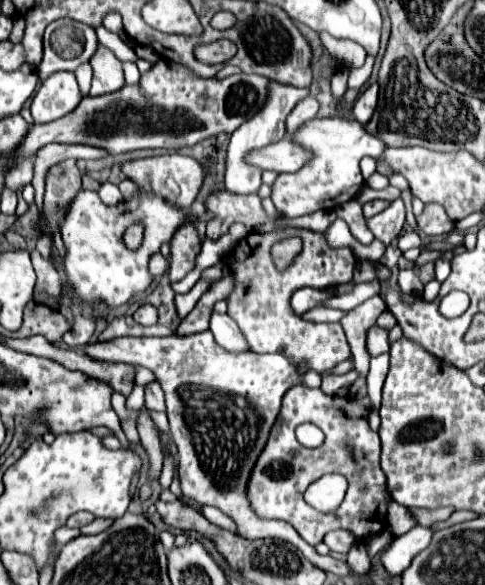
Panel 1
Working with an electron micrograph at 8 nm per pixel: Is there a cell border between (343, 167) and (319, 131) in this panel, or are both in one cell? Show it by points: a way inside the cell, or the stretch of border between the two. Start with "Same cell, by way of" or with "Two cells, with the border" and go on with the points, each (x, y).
Same cell, by way of (326, 149)

